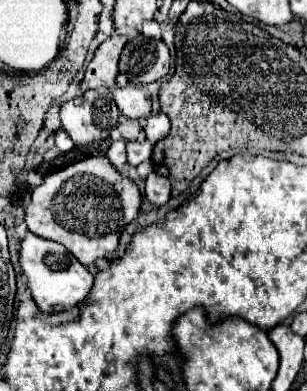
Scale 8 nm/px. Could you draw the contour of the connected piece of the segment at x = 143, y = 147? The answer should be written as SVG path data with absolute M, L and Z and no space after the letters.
M144 140L144 142L128 142L126 152L128 152L128 164L130 166L138 166L140 162L152 158L152 148L154 144Z

